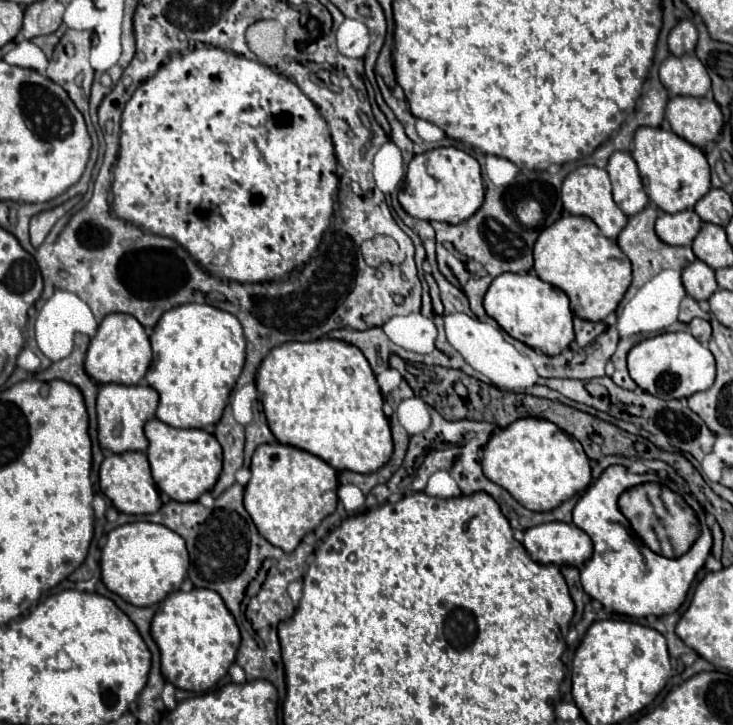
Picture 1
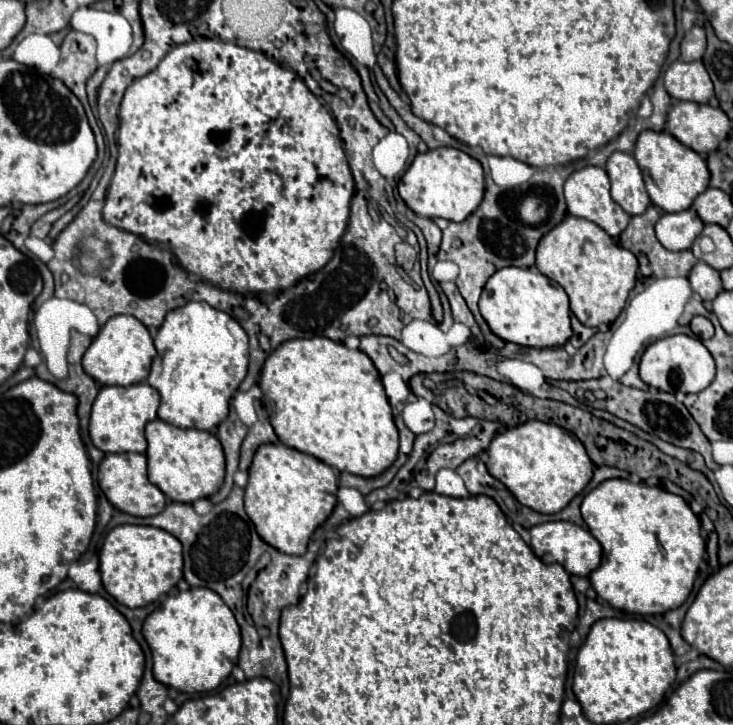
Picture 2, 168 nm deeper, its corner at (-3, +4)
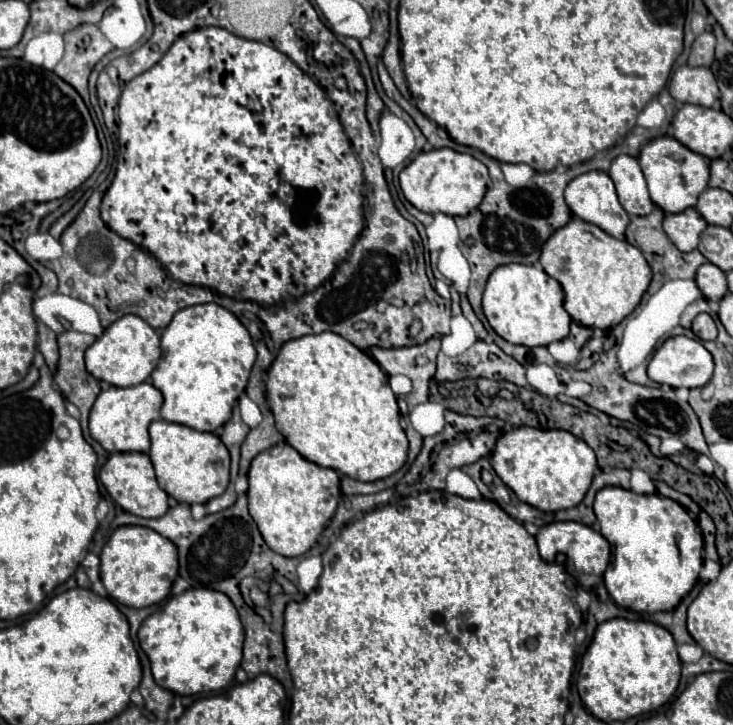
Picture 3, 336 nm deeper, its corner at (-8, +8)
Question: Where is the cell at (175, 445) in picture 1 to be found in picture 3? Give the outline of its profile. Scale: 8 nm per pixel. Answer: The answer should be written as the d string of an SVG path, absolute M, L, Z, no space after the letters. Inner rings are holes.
M160 419L150 425L150 439L152 447L148 455L156 469L156 479L178 503L206 503L226 491L230 480L230 454L218 435Z

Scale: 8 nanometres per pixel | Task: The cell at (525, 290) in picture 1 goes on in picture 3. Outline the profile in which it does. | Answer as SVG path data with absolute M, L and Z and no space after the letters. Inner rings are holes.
M510 263L494 269L484 289L482 309L490 327L502 339L516 345L550 345L554 341L562 341L570 333L572 319L564 309L562 285L552 279L540 265Z

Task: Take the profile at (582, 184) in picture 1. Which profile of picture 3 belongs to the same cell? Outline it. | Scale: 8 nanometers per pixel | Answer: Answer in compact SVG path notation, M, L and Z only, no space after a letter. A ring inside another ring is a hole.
M588 171L578 175L576 179L572 179L564 191L566 195L566 203L572 209L572 213L588 223L598 225L600 229L604 229L608 235L616 237L616 239L624 239L624 231L626 225L630 223L630 215L626 213L626 209L620 205L614 183L610 179L608 173L604 171Z

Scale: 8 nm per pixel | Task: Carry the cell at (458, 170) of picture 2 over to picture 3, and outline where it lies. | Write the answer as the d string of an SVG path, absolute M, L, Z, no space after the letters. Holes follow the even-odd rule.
M442 147L420 153L400 173L400 187L404 197L424 213L446 213L446 215L468 215L476 209L486 193L488 169L482 161L468 153Z

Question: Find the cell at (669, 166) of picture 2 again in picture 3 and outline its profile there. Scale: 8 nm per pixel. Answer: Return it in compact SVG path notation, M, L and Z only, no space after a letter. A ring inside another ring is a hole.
M656 137L650 143L646 143L638 155L640 167L644 171L650 197L652 201L662 207L666 213L680 213L682 209L694 207L698 201L698 195L708 187L710 169L702 155L686 149L678 139L674 137Z

